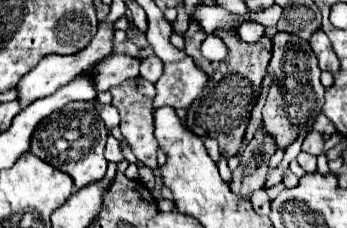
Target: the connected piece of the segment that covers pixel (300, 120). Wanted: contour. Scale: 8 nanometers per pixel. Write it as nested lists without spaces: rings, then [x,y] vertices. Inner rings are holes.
[[[277,33],[273,37],[273,57],[267,71],[273,77],[273,83],[263,109],[263,127],[267,135],[275,137],[275,147],[285,151],[299,135],[311,131],[315,117],[321,113],[325,97],[325,87],[319,81],[321,69],[317,67],[317,57],[309,43],[291,33]],[[307,89],[311,89],[311,97],[307,97]]]

